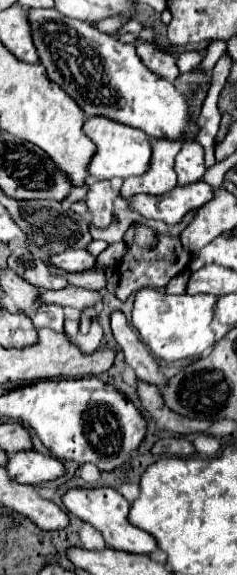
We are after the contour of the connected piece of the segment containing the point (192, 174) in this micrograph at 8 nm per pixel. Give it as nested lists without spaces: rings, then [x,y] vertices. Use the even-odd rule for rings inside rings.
[[[187,141],[183,143],[177,159],[175,159],[175,171],[177,171],[177,181],[181,185],[195,183],[205,175],[205,165],[203,165],[203,147],[199,141]]]

